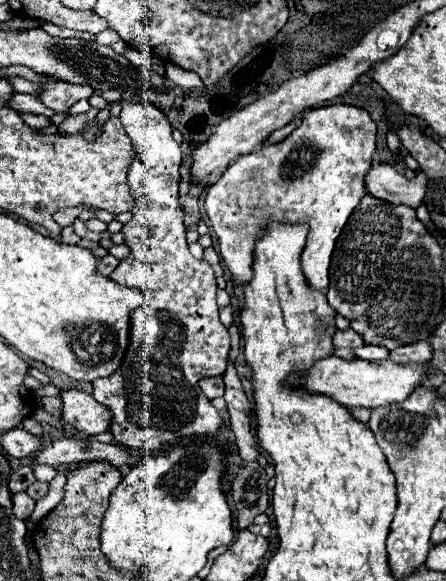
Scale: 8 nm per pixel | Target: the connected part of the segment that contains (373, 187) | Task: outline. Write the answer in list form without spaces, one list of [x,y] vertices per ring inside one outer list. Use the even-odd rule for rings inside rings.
[[[387,162],[371,166],[365,174],[367,194],[391,204],[405,204],[411,208],[417,208],[423,202],[421,198],[425,198],[425,182],[425,172],[419,172],[413,180],[407,180],[393,168],[393,164]]]

